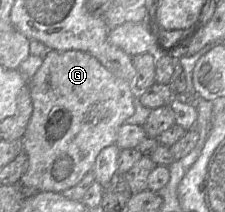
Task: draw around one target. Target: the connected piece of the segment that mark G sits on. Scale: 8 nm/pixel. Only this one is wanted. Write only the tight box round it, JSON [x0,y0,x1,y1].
[18,50,135,193]

